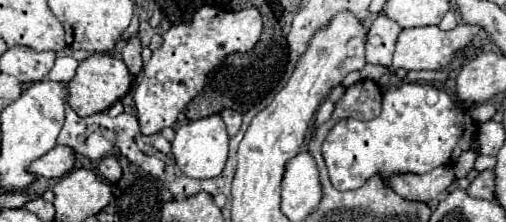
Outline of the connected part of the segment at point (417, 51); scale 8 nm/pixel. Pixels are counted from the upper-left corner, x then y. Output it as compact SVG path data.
M457 25L453 31L441 31L439 27L415 27L415 29L403 29L397 37L395 55L393 55L393 69L403 67L405 71L439 71L447 67L455 53L461 51L471 43L471 39L479 33L477 25Z

